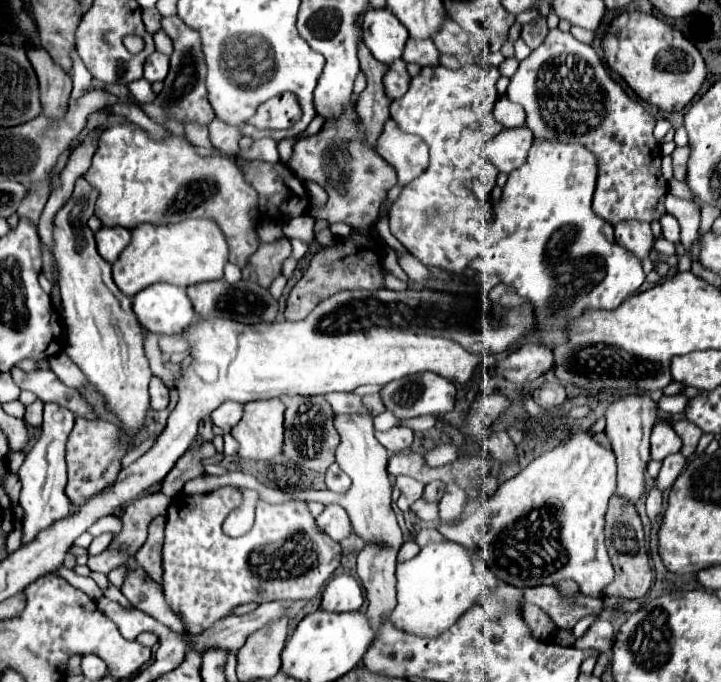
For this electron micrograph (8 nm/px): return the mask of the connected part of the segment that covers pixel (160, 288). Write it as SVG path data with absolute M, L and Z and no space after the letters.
M152 284L144 288L134 296L132 306L134 314L138 314L138 322L142 322L142 326L146 326L146 330L154 334L178 334L186 330L194 318L194 310L186 296L186 290L172 284Z

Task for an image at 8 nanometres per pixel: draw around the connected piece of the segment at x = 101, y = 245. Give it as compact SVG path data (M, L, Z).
M104 226L96 232L98 252L110 264L122 254L122 250L128 246L128 242L130 242L130 230L120 228L120 226L114 226L114 228Z

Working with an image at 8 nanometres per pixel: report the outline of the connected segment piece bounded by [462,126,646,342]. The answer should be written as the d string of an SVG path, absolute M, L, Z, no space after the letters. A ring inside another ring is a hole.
M518 126L514 130L502 130L484 144L482 148L484 156L500 172L508 174L508 182L504 186L500 202L494 204L494 222L488 224L476 224L476 220L466 222L462 256L464 260L476 258L472 264L468 262L466 268L475 271L474 278L479 285L483 284L483 279L490 274L496 274L504 284L516 288L518 296L534 304L534 314L538 322L534 342L542 340L562 342L566 338L564 320L572 320L580 316L584 310L592 308L600 310L616 308L626 296L630 296L642 286L646 274L642 270L640 260L616 244L614 228L606 220L594 216L592 212L592 194L598 176L598 160L594 158L594 154L578 144L562 144L558 140L544 140L544 138L536 138L534 142L532 140L534 136L530 134L530 130L526 126L522 128Z

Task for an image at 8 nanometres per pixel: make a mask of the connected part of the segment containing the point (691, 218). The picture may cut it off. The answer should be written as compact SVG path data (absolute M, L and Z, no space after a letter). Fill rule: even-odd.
M668 194L668 196L666 196L666 210L668 210L668 214L672 214L672 216L678 220L682 246L684 246L686 252L690 254L690 248L692 248L694 240L698 238L700 208L698 208L694 202L686 202L686 200L680 200L680 198Z

